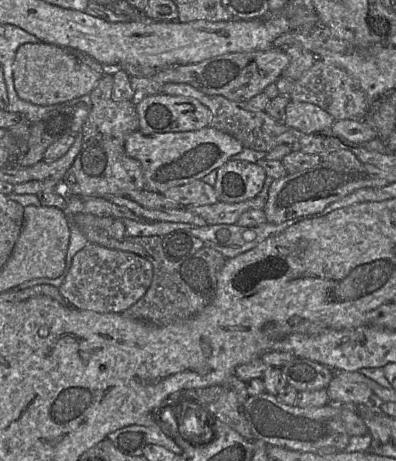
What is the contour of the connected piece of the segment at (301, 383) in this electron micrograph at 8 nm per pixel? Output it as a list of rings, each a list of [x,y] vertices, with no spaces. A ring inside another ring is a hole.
[[[293,357],[281,370],[287,384],[297,391],[327,389],[334,376],[329,367],[298,357]]]

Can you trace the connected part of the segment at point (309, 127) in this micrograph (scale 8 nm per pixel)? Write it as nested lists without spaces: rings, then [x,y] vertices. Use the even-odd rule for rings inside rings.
[[[290,100],[282,122],[303,133],[311,134],[330,130],[335,120],[317,105]]]

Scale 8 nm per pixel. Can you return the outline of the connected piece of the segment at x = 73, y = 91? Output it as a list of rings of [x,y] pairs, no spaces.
[[[26,43],[16,51],[13,81],[20,99],[35,105],[55,105],[88,95],[103,76],[81,62],[71,50],[54,44]]]

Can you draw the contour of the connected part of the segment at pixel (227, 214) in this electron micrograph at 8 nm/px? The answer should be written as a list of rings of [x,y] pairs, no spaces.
[[[255,197],[239,203],[218,201],[215,204],[185,207],[201,216],[209,225],[236,224],[242,213],[249,209],[263,210],[267,199]]]

